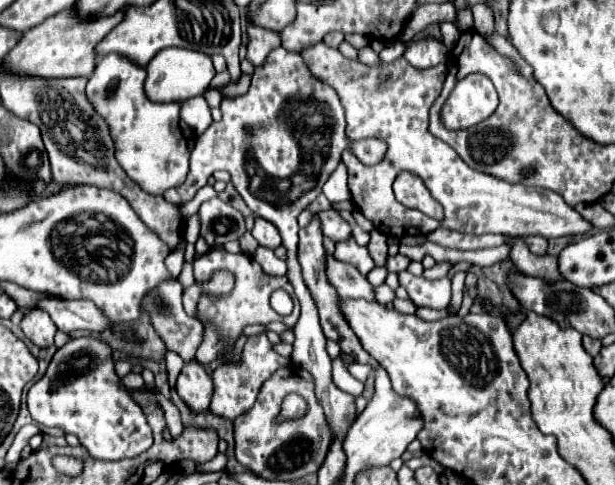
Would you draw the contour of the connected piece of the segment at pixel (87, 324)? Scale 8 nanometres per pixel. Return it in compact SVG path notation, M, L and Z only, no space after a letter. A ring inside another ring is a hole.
M47 295L39 299L37 307L47 311L57 329L63 333L77 329L103 333L111 327L111 323L107 323L103 315L99 315L99 309L89 299L63 299L57 295Z

